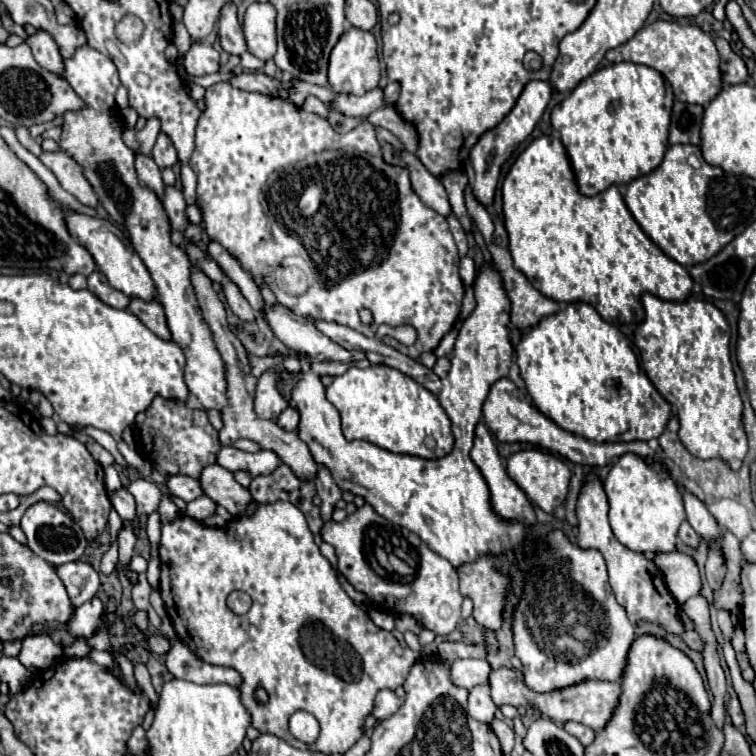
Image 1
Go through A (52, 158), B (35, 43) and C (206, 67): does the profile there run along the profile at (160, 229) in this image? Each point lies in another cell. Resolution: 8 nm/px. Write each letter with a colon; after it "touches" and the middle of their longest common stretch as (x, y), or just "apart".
A: touches (81, 172)
B: touches (63, 67)
C: apart

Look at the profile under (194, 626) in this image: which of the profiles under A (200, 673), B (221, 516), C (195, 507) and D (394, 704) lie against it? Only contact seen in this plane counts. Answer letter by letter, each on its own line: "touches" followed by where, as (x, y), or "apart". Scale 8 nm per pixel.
A: touches (210, 663)
B: touches (217, 525)
C: touches (193, 517)
D: touches (377, 694)

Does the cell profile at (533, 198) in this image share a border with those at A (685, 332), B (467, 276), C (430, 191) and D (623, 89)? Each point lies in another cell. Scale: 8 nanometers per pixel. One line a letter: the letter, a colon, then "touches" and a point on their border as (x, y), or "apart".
A: touches (657, 297)
B: apart
C: apart
D: touches (574, 173)

